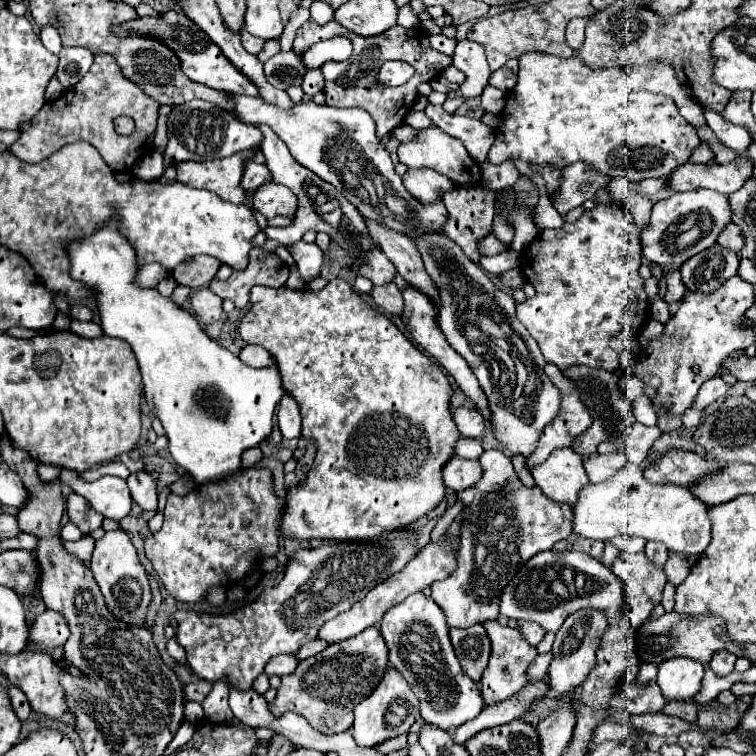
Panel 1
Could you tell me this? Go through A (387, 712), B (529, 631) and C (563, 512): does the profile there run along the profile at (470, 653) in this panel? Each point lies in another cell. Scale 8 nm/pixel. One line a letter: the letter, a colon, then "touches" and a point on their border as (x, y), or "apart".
A: apart
B: apart
C: touches (466, 627)

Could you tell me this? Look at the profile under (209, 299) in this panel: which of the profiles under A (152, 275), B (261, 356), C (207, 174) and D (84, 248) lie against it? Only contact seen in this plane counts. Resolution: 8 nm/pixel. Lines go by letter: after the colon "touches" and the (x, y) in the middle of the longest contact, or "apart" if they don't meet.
A: apart
B: apart
C: apart
D: touches (196, 318)

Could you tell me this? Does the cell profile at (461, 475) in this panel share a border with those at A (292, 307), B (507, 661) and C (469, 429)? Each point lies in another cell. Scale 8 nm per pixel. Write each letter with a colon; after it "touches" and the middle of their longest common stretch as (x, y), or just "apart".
A: touches (442, 469)
B: apart
C: apart

